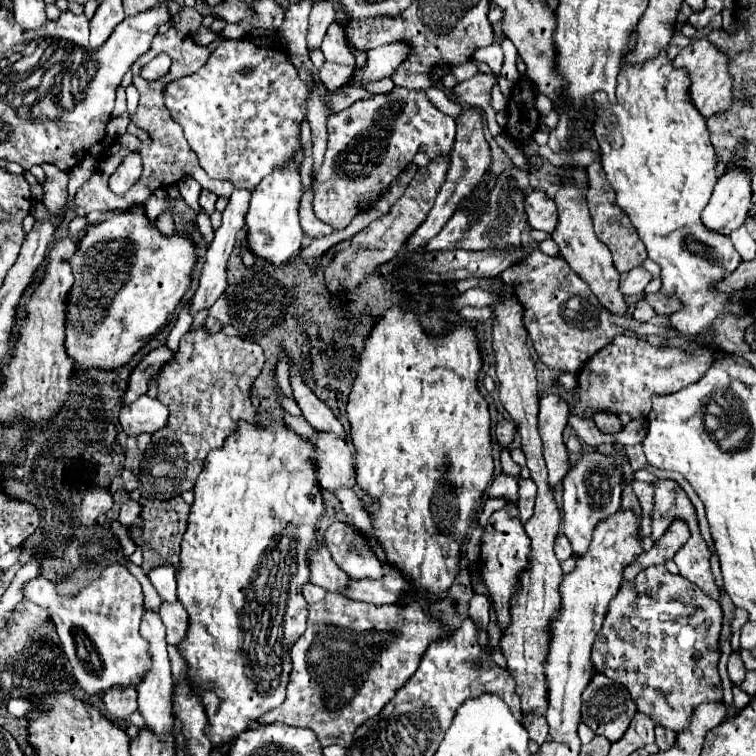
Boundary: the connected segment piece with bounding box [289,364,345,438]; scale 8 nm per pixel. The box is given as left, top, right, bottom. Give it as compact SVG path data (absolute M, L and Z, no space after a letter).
M289 364L289 380L291 380L291 388L293 388L293 396L297 406L303 412L303 418L315 428L315 430L323 430L323 432L333 432L339 438L345 438L345 430L341 426L341 422L335 418L335 414L311 392L311 388L305 384L303 374Z

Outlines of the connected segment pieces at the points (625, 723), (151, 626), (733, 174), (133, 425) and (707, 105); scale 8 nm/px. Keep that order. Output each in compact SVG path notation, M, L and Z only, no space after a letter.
M595 674L583 692L583 722L595 732L603 734L609 742L617 742L629 728L637 708L619 682L603 674Z
M145 610L143 612L143 622L141 630L143 638L149 642L149 654L151 654L151 670L143 676L143 684L137 686L139 692L139 712L145 718L145 724L159 736L173 734L173 714L171 714L171 690L173 690L173 678L171 678L171 668L169 668L169 658L167 658L167 642L165 642L165 626L159 618L157 612Z
M729 168L727 174L719 176L715 190L713 190L713 196L701 214L701 220L707 226L707 230L729 236L733 230L743 226L749 210L751 210L751 176L743 168L739 168L739 170Z
M147 394L139 400L127 404L121 409L119 421L127 436L139 436L143 432L155 434L167 424L169 410L157 398L149 398Z
M695 36L687 48L683 48L675 58L677 68L685 68L691 78L691 100L695 102L697 110L709 118L717 112L725 112L733 106L733 80L729 74L729 60L727 56L715 48L707 36Z

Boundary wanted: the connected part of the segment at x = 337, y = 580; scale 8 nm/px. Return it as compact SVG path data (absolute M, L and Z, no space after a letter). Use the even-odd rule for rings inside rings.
M317 542L317 546L307 552L307 562L311 570L311 584L321 586L327 592L343 592L347 588L349 576L331 560L325 544Z

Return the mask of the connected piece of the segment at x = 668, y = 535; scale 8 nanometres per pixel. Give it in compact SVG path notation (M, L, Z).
M681 518L675 520L649 552L643 552L641 556L635 558L633 564L639 568L631 568L631 564L625 568L625 580L633 580L641 570L645 570L645 566L665 564L667 560L671 560L677 554L677 550L687 542L687 538L689 538L687 524Z

